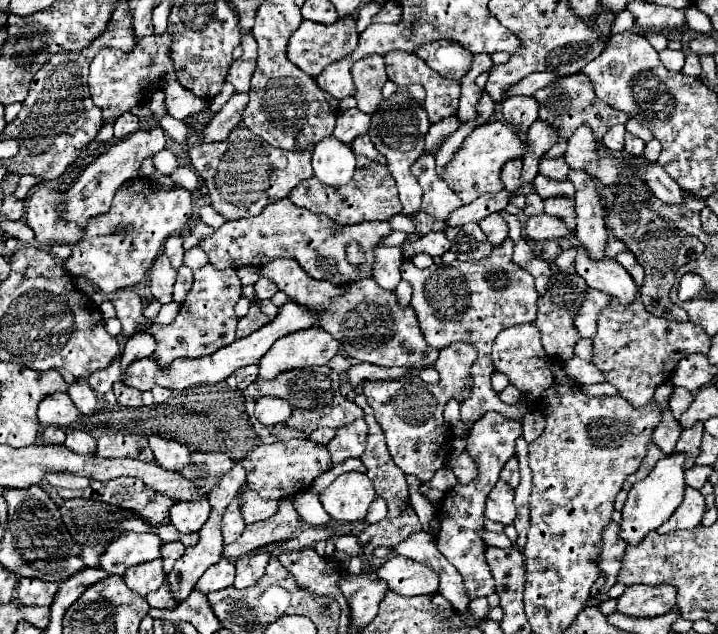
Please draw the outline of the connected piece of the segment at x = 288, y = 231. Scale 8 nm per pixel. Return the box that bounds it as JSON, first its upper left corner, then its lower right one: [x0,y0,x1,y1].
[199,199,391,281]

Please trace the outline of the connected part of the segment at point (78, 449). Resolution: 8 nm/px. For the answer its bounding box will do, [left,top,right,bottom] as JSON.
[65,431,97,455]

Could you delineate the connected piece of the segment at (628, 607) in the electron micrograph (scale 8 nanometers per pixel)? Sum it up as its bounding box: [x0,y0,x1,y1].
[619,585,675,617]

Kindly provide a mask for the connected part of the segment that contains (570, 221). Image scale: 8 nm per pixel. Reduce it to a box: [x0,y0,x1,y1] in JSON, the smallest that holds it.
[545,197,575,231]

